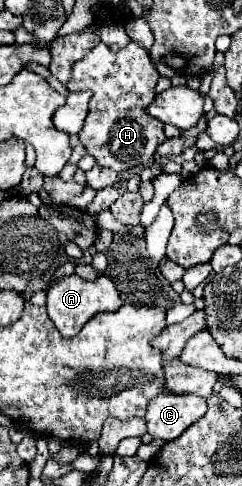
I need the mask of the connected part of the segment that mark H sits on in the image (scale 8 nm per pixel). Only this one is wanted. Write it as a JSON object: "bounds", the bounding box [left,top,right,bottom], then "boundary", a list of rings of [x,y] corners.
{"bounds":[67,42,165,172],"boundary":[[[101,42],[73,66],[73,76],[67,84],[67,90],[93,92],[85,126],[77,136],[87,154],[91,154],[99,166],[123,172],[147,164],[153,158],[157,146],[165,140],[165,124],[145,112],[145,106],[149,106],[149,102],[155,98],[157,78],[159,72],[149,60],[149,52],[135,42],[117,52]]]}

